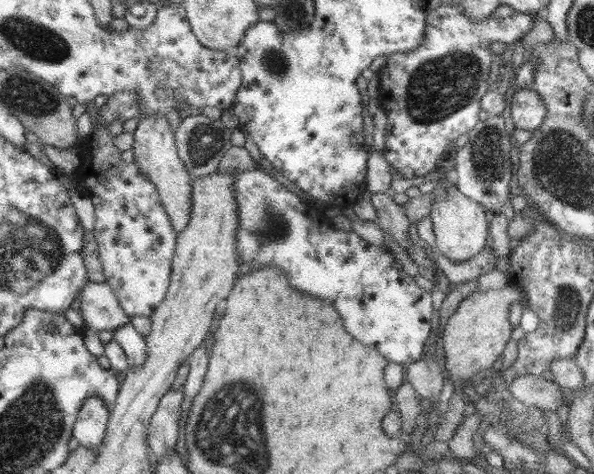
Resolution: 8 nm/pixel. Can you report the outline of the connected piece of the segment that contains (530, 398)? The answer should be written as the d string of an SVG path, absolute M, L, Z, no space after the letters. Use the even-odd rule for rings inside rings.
M531 374L515 377L507 390L528 409L539 408L545 412L557 412L563 406L563 392L566 392L554 381L546 381L542 375Z

